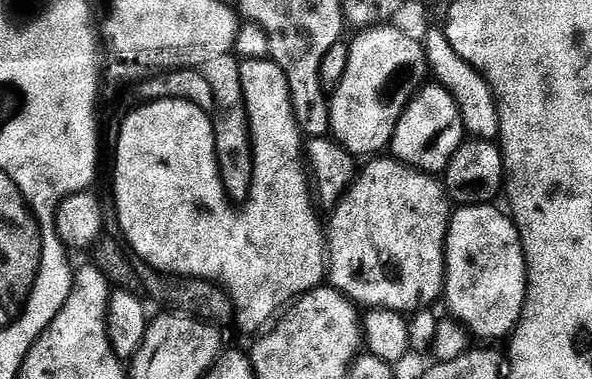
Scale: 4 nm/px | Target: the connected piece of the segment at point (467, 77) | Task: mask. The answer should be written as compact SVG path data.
M429 27L422 37L422 43L426 52L427 67L432 74L435 74L435 81L455 98L461 110L461 120L467 135L473 139L491 141L497 139L501 133L499 112L492 89L484 75L456 54L443 29Z

